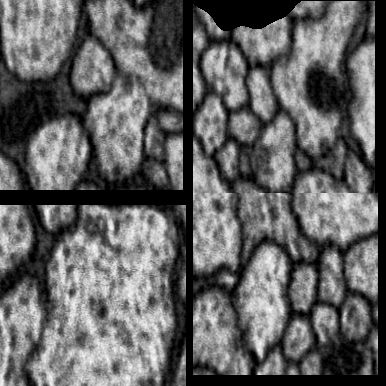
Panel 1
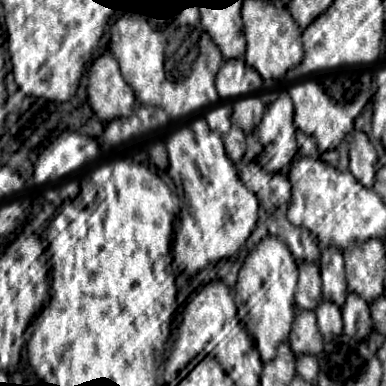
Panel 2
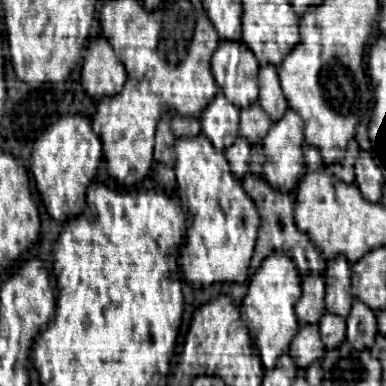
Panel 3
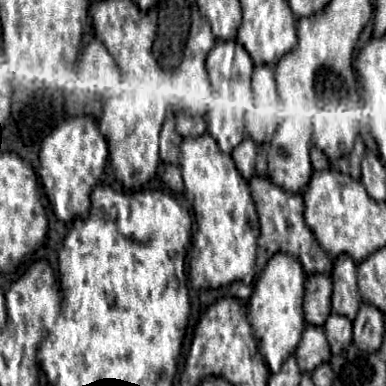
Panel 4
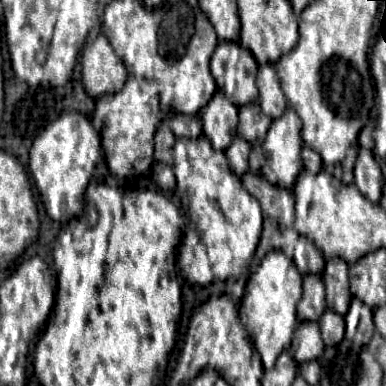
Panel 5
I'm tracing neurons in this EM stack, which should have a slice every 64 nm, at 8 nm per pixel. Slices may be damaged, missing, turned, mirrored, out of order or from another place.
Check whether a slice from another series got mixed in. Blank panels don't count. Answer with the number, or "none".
none

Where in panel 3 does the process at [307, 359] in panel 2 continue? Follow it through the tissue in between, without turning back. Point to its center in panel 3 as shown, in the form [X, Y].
[313, 374]

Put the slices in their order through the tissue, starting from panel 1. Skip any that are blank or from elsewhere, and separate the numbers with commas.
1, 4, 3, 5, 2

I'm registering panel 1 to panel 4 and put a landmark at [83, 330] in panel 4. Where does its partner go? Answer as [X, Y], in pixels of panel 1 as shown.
[70, 342]

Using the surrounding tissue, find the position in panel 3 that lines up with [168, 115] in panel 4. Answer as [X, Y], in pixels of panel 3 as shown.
[162, 117]

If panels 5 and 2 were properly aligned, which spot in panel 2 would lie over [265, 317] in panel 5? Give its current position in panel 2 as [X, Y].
[262, 307]

